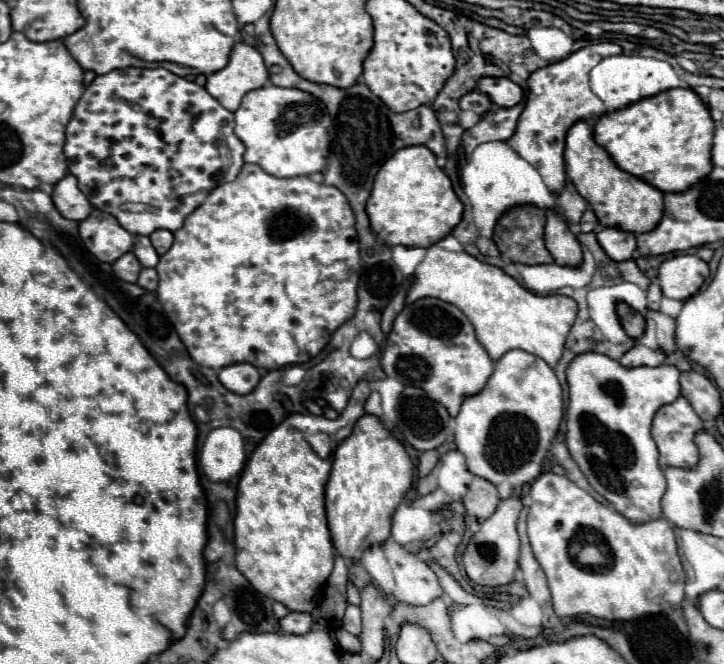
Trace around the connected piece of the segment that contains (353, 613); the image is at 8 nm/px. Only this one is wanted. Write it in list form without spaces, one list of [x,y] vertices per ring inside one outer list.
[[[349,604],[347,610],[345,610],[345,618],[343,618],[343,624],[341,624],[341,626],[343,626],[347,632],[359,636],[359,630],[361,630],[361,608]]]

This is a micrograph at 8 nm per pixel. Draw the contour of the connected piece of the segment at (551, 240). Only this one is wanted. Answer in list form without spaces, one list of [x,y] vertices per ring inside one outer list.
[[[547,210],[547,226],[545,226],[545,244],[553,254],[555,262],[563,266],[581,264],[581,244],[577,236],[569,230],[565,218],[557,210]]]

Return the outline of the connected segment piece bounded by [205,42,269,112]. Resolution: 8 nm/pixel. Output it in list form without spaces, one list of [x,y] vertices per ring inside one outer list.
[[[237,42],[229,56],[229,64],[207,76],[207,92],[217,98],[227,110],[235,112],[247,90],[267,86],[269,72],[257,48]]]

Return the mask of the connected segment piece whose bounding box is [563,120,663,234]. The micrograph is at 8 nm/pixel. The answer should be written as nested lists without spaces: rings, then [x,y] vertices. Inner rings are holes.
[[[577,120],[565,136],[565,168],[567,180],[575,184],[579,194],[587,198],[589,208],[597,214],[603,226],[621,228],[627,232],[647,232],[657,226],[663,216],[663,192],[645,180],[621,170],[605,148],[593,138],[593,128],[587,120]]]

